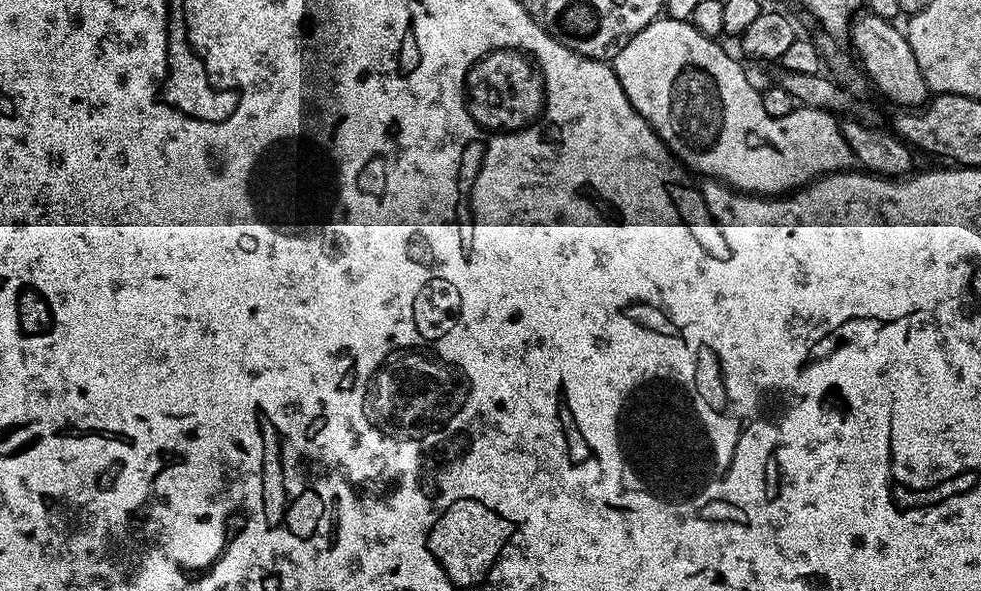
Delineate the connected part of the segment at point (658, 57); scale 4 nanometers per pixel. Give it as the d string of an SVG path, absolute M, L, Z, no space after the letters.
M657 18L654 22L650 22L650 26L646 26L646 30L634 34L634 38L624 41L622 50L616 55L614 67L618 82L622 82L622 90L626 90L626 98L630 98L634 110L638 110L638 114L642 114L642 118L646 118L646 122L650 122L656 136L662 138L664 145L676 155L677 160L691 171L702 176L711 176L721 184L735 188L737 192L776 198L781 194L791 194L803 189L812 181L820 179L821 176L831 176L833 172L847 172L853 167L852 151L840 129L840 120L833 113L826 112L822 108L797 106L793 112L786 114L786 118L770 118L770 114L766 114L766 106L762 106L761 89L759 87L756 89L748 81L743 66L734 57L728 56L727 50L720 45L720 42L702 34L689 21Z

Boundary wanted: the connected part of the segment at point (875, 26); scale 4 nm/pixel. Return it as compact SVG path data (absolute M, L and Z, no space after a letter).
M865 11L864 16L857 15L850 24L850 37L856 47L859 67L863 75L872 79L872 84L890 100L894 100L905 109L911 110L928 103L930 89L924 77L921 57L912 49L912 44L895 28L892 20L878 17Z

